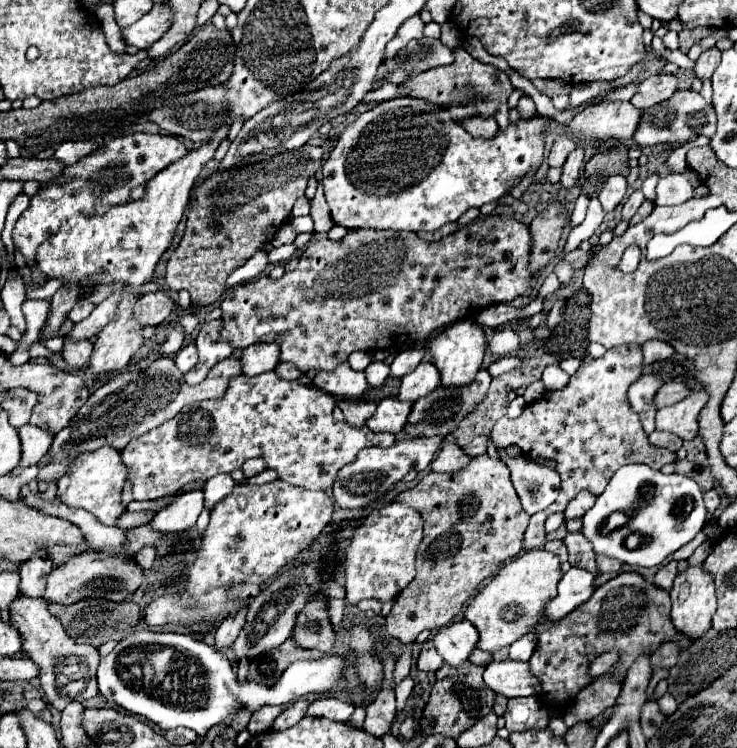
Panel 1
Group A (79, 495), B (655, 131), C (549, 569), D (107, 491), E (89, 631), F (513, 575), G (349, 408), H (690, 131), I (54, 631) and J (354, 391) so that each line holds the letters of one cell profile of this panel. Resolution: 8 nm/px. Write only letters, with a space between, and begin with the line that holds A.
A D
B H
C F
E
G
I
J

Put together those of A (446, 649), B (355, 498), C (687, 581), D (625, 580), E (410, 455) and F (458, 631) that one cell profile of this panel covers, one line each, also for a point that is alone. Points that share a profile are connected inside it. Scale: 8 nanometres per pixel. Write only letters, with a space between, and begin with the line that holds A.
A F
B E
C
D

